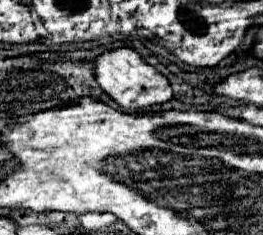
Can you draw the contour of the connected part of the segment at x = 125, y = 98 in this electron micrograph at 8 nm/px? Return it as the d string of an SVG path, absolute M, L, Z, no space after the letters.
M118 47L98 55L94 59L94 77L102 87L102 91L106 91L126 111L138 111L172 99L172 87L168 79L162 73L158 73L154 67L144 63L140 55L130 47Z

